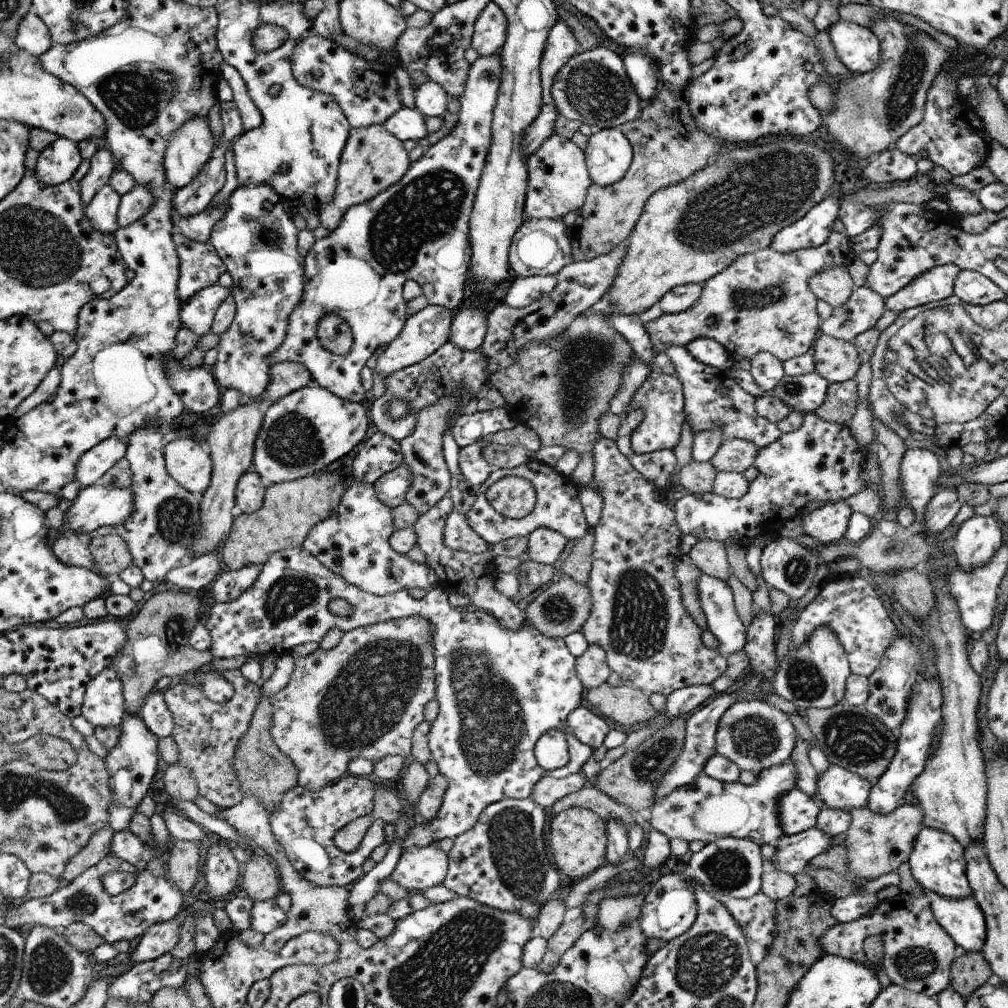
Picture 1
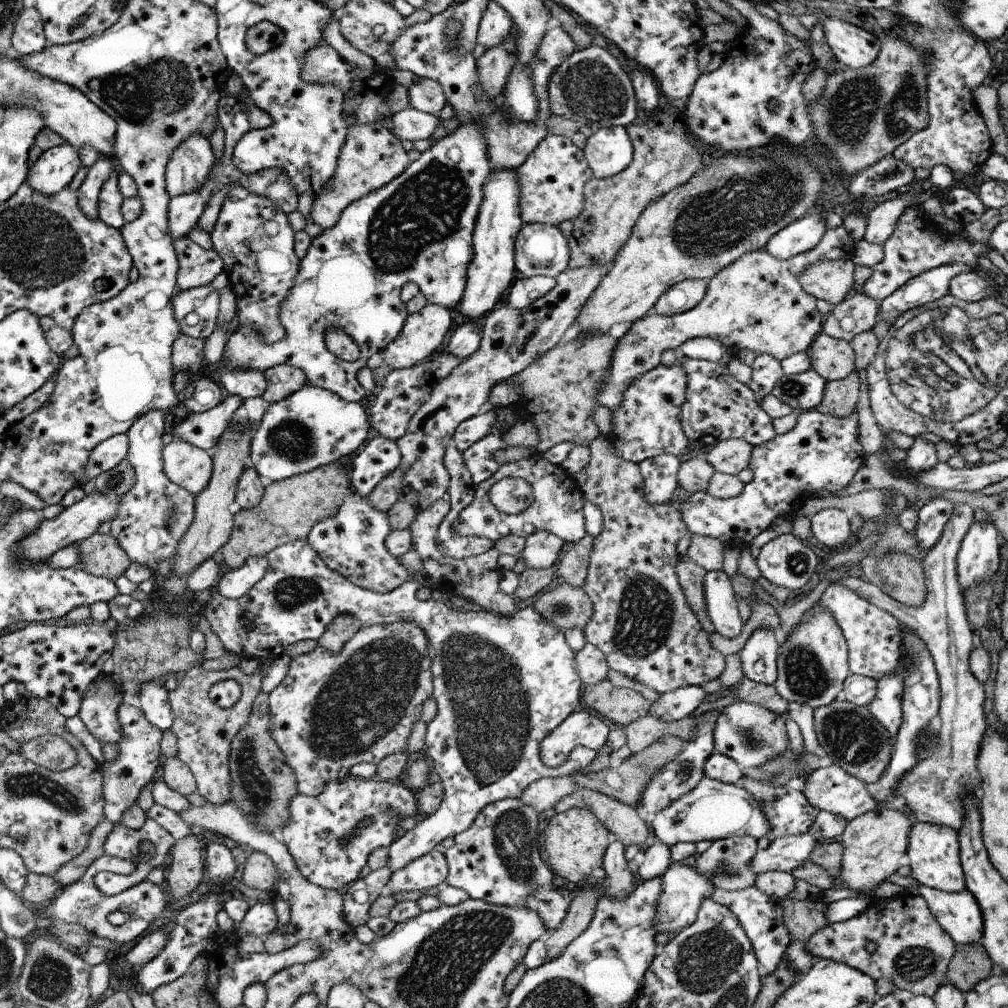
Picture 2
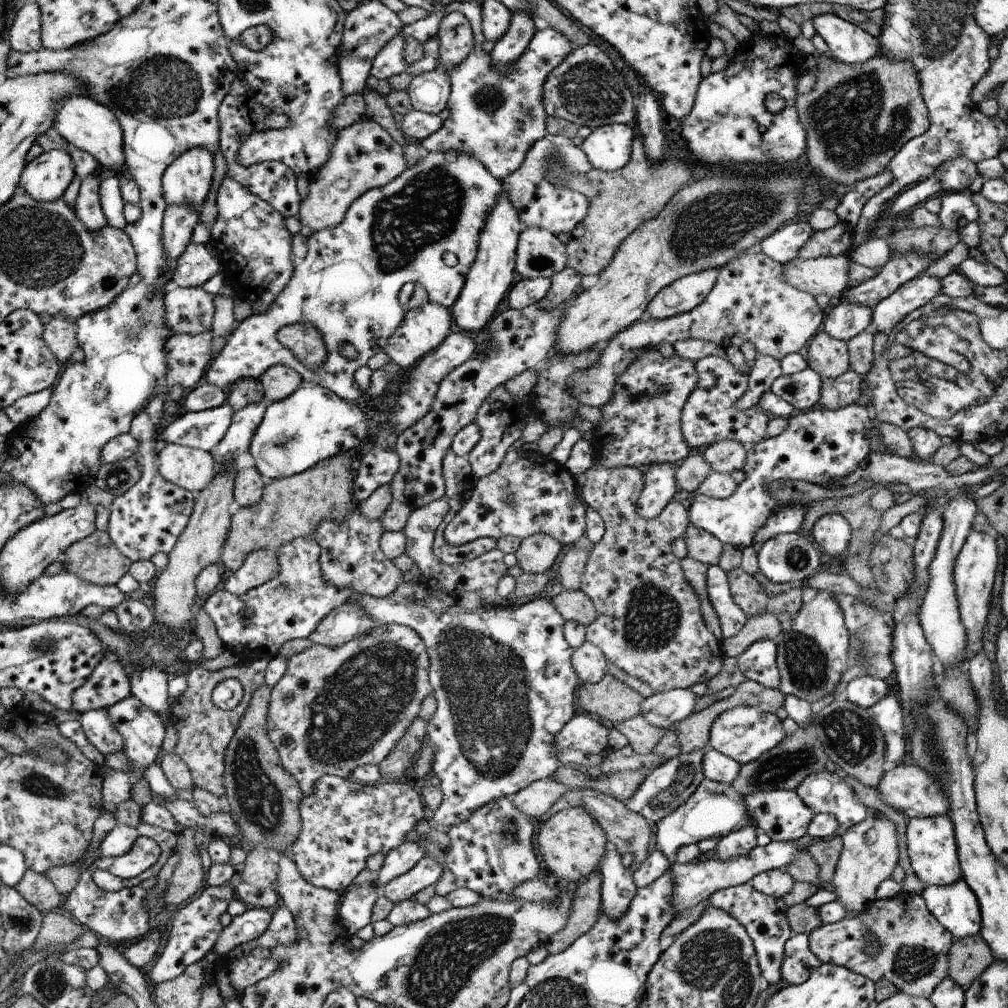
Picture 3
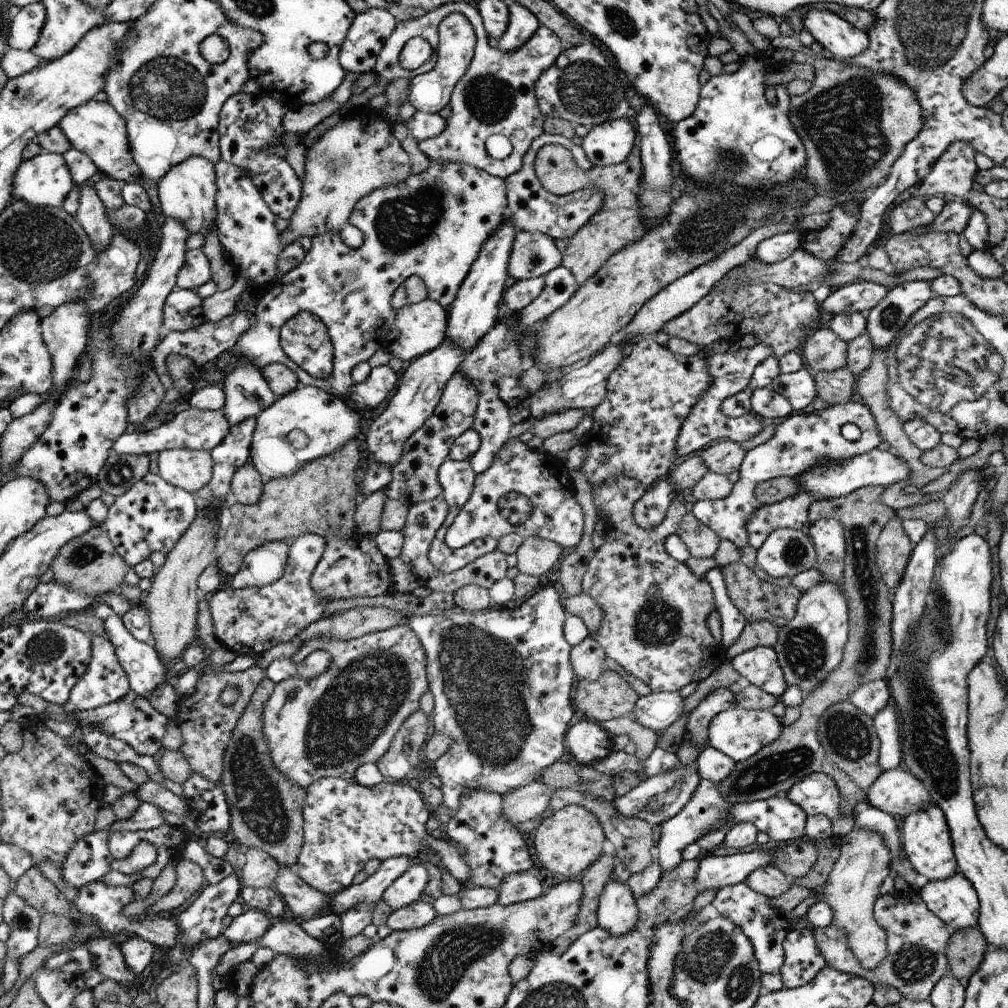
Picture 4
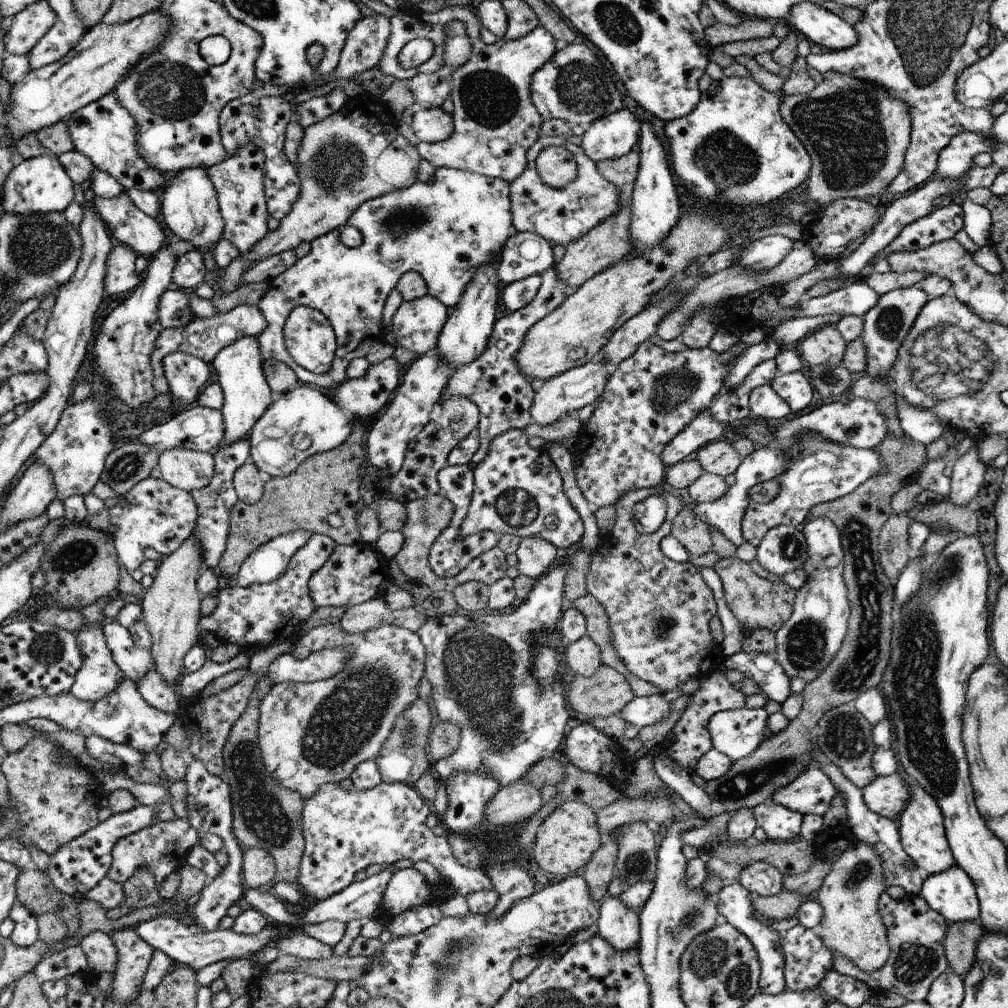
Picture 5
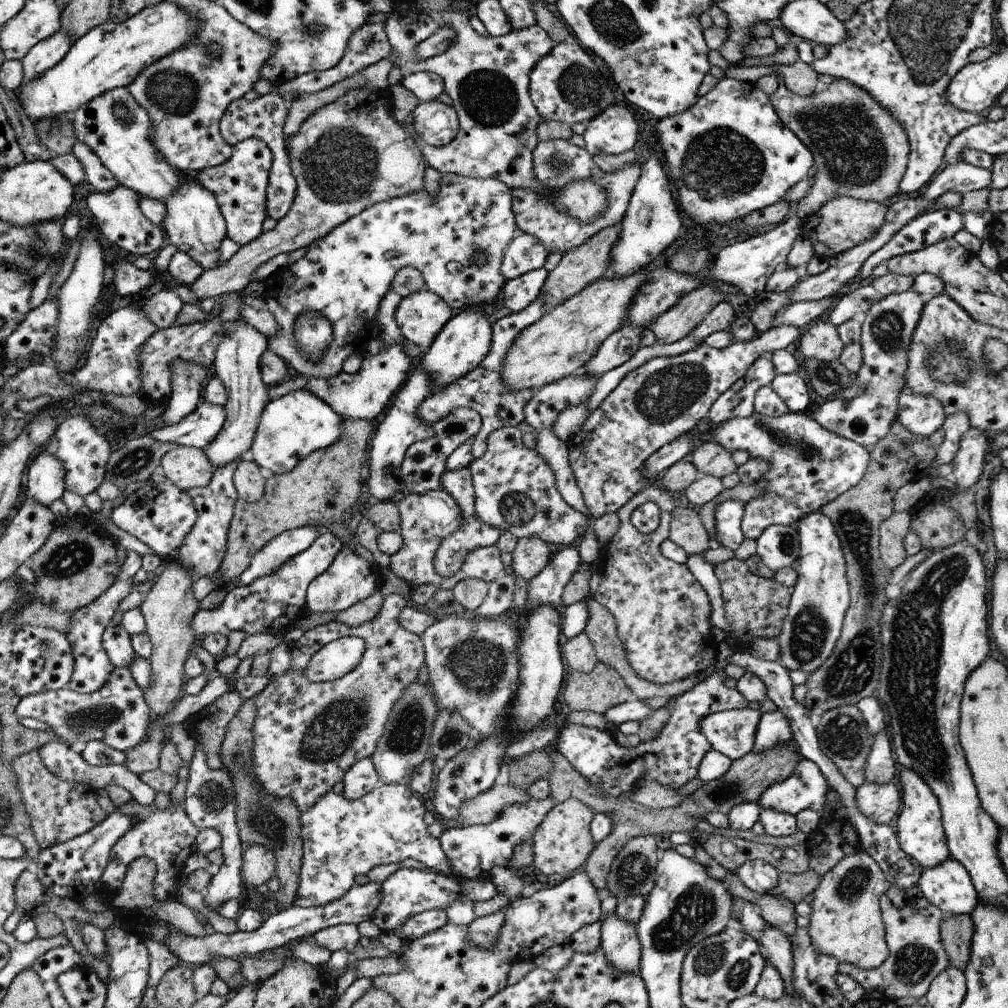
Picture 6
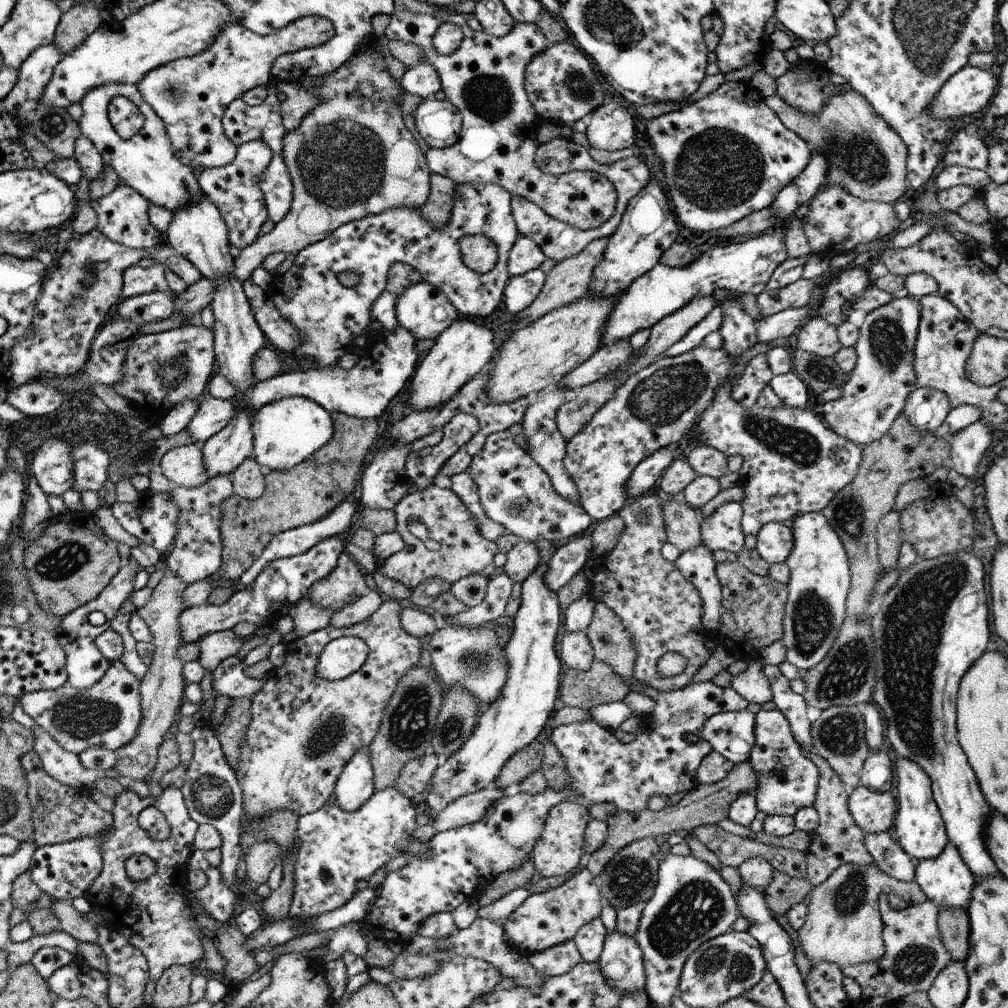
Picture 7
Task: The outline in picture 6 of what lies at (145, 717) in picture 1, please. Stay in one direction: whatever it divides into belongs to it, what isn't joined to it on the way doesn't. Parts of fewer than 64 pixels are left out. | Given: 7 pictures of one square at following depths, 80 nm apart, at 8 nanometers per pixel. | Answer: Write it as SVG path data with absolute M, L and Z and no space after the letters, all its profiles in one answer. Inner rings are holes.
M108 625L103 632L102 646L114 666L129 668L129 664L136 655L131 637L121 625Z

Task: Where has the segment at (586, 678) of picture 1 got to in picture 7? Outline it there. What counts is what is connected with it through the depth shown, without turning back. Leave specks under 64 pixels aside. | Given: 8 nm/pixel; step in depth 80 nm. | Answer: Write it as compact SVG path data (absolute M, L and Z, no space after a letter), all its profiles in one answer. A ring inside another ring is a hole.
M584 631L565 633L558 642L559 659L579 671L585 671L595 661L591 642Z

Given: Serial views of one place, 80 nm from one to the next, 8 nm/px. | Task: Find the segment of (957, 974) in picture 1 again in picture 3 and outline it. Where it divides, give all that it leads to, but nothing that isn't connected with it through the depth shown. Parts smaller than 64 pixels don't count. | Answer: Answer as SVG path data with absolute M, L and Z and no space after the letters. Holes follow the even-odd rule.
M980 933L959 938L953 941L948 953L949 976L966 989L993 962L992 951Z

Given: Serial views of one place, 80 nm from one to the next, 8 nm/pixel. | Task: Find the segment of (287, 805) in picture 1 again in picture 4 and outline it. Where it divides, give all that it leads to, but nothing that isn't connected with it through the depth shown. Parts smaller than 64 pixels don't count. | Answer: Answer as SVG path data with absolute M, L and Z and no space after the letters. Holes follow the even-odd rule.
M326 777L317 780L307 788L301 810L304 842L294 871L308 886L333 897L352 884L352 878L364 869L364 864L368 860L376 858L376 860L383 861L392 857L414 858L420 854L420 848L427 848L440 858L440 864L462 885L471 878L470 867L464 862L456 845L447 838L435 838L424 827L431 813L424 799L420 798L420 794L414 788L408 786L407 781L383 780L380 784L368 788L359 785L354 780L347 781L340 777Z

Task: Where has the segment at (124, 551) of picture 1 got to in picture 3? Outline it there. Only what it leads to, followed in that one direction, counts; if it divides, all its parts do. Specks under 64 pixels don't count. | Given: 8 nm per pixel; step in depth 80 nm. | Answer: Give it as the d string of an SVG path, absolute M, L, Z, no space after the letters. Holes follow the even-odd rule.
M95 530L90 536L79 540L63 552L63 568L68 573L81 577L87 583L98 586L116 585L130 571L133 562L114 544L106 531Z

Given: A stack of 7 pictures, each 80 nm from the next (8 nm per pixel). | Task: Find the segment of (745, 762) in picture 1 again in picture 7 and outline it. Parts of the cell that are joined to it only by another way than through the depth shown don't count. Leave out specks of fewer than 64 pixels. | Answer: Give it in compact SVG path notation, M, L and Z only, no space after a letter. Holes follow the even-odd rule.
M726 711L711 716L701 730L701 736L735 765L749 760L755 743L755 714L743 711Z

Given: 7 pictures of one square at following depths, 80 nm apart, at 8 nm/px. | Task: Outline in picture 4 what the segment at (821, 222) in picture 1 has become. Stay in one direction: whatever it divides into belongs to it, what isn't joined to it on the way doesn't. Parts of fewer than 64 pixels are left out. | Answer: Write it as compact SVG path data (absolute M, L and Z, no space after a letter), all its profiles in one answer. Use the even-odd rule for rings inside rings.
M802 230L777 234L757 244L755 258L758 264L777 263L787 259L802 244Z

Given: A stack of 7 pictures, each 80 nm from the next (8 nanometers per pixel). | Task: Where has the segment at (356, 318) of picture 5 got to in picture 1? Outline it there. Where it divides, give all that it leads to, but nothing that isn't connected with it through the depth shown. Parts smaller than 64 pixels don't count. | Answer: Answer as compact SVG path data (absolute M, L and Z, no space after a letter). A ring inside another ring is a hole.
M500 52L491 54L490 56L482 55L478 57L469 68L469 75L465 86L465 91L459 98L460 112L458 113L457 125L438 142L430 147L427 147L424 154L418 159L412 162L409 170L402 176L397 183L386 188L385 191L379 192L373 199L367 200L365 203L360 203L348 208L345 212L344 218L337 224L334 230L322 239L318 239L312 248L307 252L305 256L305 294L301 298L301 303L294 307L294 311L289 316L289 328L288 335L286 335L285 342L277 348L269 356L269 364L273 365L284 361L292 361L293 363L300 363L304 368L309 369L311 378L315 384L321 385L322 388L329 389L330 392L337 394L344 400L350 400L353 403L360 403L365 398L365 387L361 381L361 371L366 367L366 360L376 354L378 348L389 345L401 334L405 328L405 322L409 316L407 312L407 302L404 297L405 283L410 279L416 281L423 290L423 295L427 298L430 305L440 305L451 311L460 309L466 298L465 287L467 281L470 280L469 269L471 261L471 246L469 239L469 220L472 214L473 204L475 203L477 188L487 163L487 156L491 145L491 120L493 119L493 110L497 103L497 96L499 86L501 83L501 56ZM330 313L334 313L339 317L342 317L351 328L353 334L353 347L348 356L334 355L322 346L321 341L318 338L318 326L322 318Z

